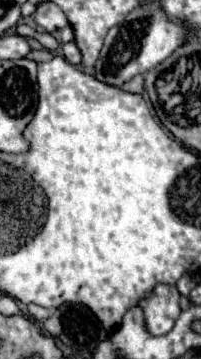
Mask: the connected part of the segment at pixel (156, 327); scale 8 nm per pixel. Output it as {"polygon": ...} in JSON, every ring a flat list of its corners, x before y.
{"polygon":[[159,283,153,287,151,295,141,299,137,305,143,309,145,315,145,329,159,337,165,335,173,329,175,317,179,317,181,307,179,307,179,291,175,285]]}

